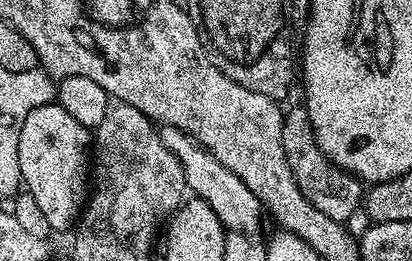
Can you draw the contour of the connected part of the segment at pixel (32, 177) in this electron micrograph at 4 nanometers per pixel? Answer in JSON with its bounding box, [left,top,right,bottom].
[18,104,90,232]

